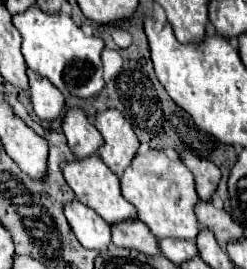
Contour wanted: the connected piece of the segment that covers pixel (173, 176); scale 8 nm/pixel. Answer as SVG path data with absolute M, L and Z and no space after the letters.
M147 151L145 155L135 155L133 163L125 173L121 175L121 193L123 197L137 207L137 217L147 223L147 227L153 231L155 237L165 239L195 239L199 235L199 223L195 219L195 205L199 201L199 195L195 191L195 179L193 173L187 171L187 167L181 161L171 161L163 151Z

